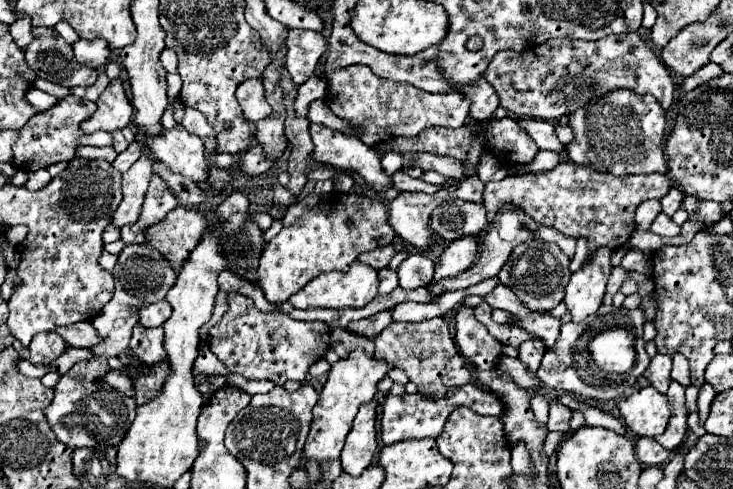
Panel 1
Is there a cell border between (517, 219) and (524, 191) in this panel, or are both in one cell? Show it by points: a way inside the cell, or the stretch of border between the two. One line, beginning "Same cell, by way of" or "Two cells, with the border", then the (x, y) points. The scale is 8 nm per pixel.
Two cells, with the border (489, 222), (493, 221), (495, 214), (500, 211), (501, 206), (509, 203), (523, 209), (537, 224), (553, 227), (557, 229), (557, 232), (576, 238)

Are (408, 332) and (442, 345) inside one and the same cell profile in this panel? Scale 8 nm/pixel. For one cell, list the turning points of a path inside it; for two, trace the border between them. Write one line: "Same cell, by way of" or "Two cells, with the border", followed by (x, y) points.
Same cell, by way of (422, 345)

